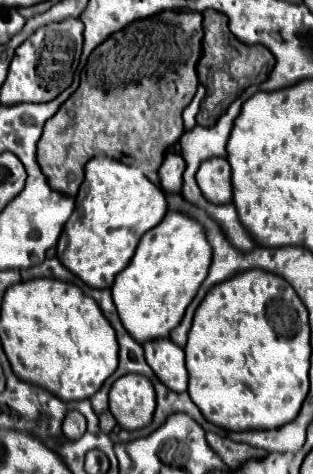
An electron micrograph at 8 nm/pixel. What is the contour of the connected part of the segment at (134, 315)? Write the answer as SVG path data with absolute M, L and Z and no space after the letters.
M168 211L162 223L144 233L132 261L116 275L112 285L112 299L128 333L138 343L168 337L206 279L210 263L212 247L206 239L204 225L186 213Z

